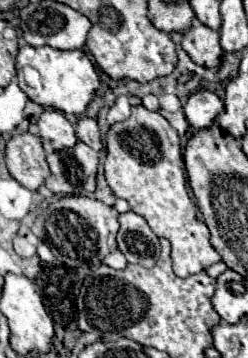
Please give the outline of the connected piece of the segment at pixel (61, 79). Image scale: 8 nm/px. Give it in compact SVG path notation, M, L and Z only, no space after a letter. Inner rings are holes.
M22 45L16 57L16 71L18 71L18 85L34 103L42 107L54 107L58 111L72 115L82 115L88 103L92 101L96 89L100 87L98 73L82 49L58 51L52 47ZM26 69L34 69L40 75L40 79L26 79L24 75Z

